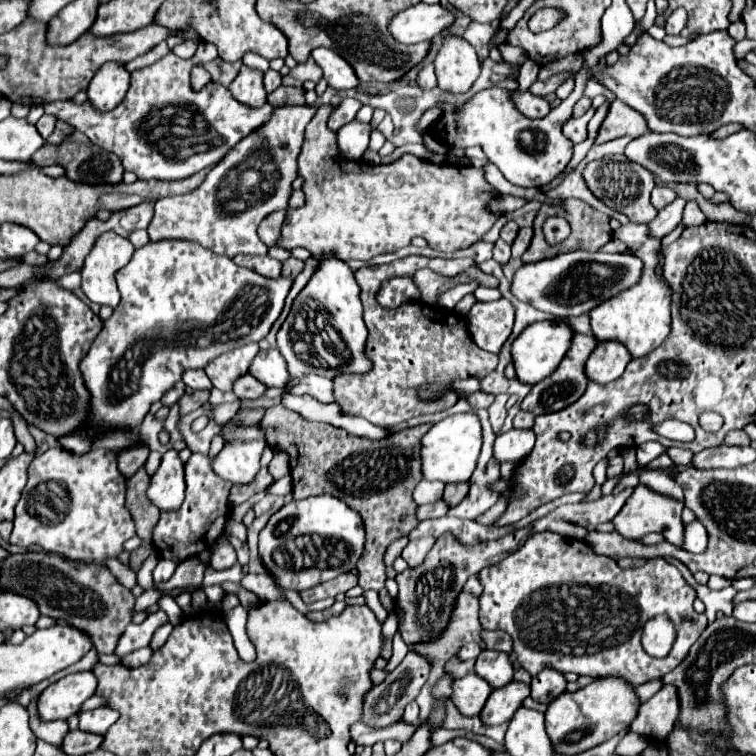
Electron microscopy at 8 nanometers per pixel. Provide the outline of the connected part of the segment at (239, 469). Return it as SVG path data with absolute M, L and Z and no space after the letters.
M228 441L214 457L212 469L226 481L250 483L260 469L260 457L268 447L266 441Z

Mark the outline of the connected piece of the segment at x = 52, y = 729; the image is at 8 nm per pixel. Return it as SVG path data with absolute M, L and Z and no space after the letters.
M36 699L28 705L30 711L30 727L38 739L44 739L56 747L60 747L64 735L68 733L68 723L66 721L52 721L52 723L42 723L36 715Z

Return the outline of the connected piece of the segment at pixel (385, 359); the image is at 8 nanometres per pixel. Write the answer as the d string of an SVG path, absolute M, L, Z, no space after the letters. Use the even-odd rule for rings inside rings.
M410 255L390 265L366 265L356 271L356 281L362 289L360 299L364 305L364 321L368 327L366 357L370 357L372 369L370 373L338 373L334 377L334 397L342 413L364 417L370 423L398 425L418 415L446 411L458 401L456 393L446 393L446 397L438 397L438 401L422 401L418 397L420 385L446 385L446 389L454 389L452 383L456 379L482 379L496 369L498 355L478 349L470 337L468 323L454 311L442 311L440 307L430 307L420 301L402 303L392 311L378 305L376 295L384 281L390 277L412 277L422 267L456 277L458 273L476 267L476 261Z

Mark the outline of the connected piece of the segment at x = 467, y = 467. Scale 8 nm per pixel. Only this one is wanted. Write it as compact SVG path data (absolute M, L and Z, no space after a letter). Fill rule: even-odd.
M460 413L446 417L444 421L436 423L420 443L420 459L422 459L422 475L428 481L442 481L446 485L458 483L458 481L468 481L474 467L476 459L480 453L482 445L482 429L476 413Z

